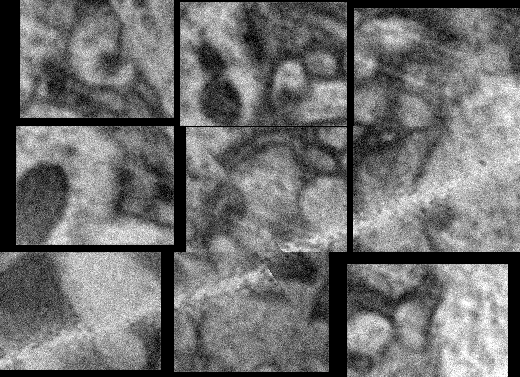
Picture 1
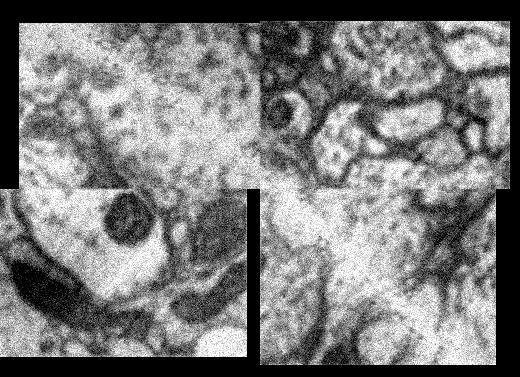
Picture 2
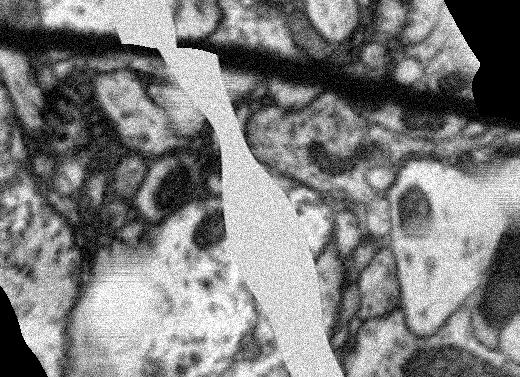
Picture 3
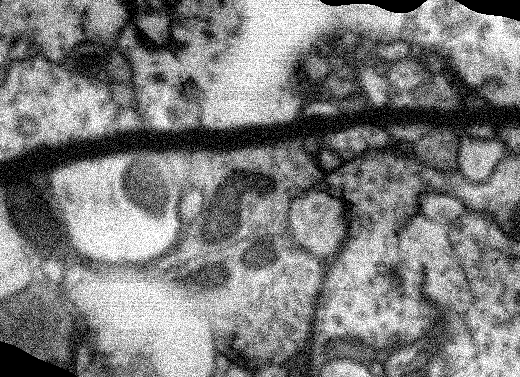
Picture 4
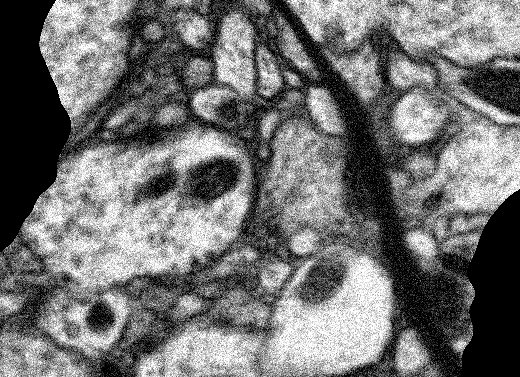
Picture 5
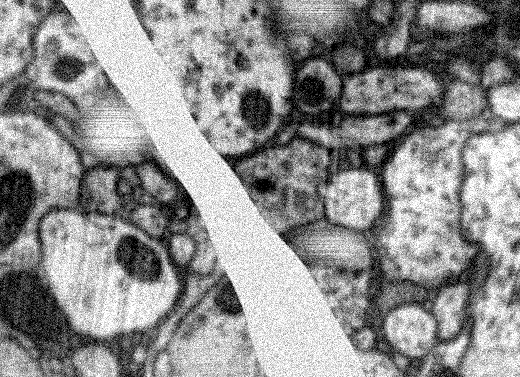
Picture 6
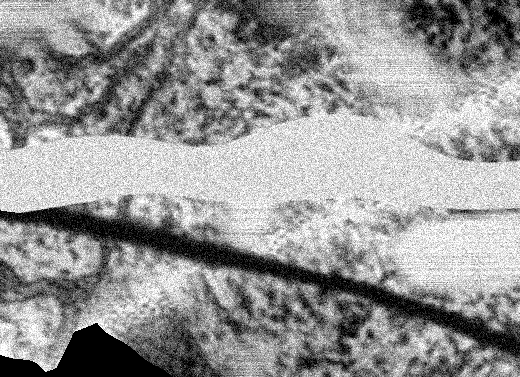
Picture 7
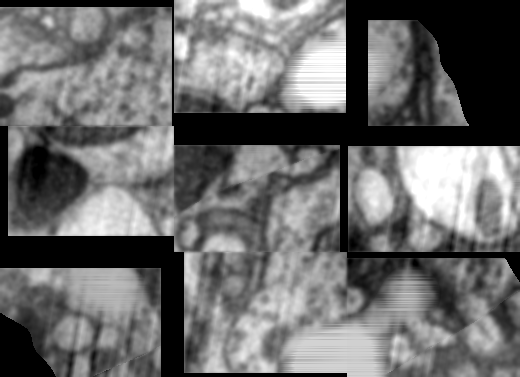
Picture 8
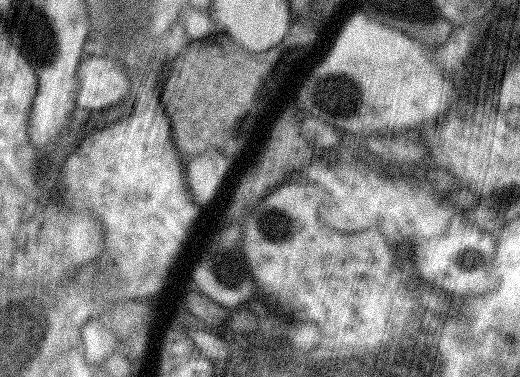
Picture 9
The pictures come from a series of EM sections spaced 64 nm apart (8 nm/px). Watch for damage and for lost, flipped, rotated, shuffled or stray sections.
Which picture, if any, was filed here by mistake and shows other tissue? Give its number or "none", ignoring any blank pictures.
7

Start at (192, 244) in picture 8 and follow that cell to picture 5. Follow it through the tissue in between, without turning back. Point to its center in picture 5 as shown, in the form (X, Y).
(422, 164)

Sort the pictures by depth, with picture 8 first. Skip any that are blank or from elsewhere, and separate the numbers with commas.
8, 1, 5, 6, 3, 4, 9, 2

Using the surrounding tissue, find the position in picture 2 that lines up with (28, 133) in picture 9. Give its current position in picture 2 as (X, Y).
(441, 310)

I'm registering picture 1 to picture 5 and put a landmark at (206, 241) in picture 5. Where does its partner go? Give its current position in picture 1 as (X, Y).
(199, 155)

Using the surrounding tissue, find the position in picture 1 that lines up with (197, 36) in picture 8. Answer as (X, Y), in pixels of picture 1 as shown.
(230, 226)

